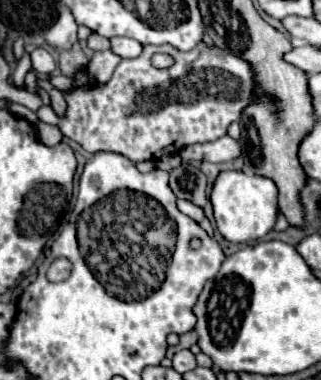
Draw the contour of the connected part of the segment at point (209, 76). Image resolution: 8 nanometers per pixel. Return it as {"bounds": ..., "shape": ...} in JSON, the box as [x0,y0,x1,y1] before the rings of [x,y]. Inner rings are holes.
{"bounds":[35,43,253,163],"shape":[[[205,43],[197,45],[191,53],[183,53],[171,45],[145,45],[143,53],[137,59],[123,59],[113,71],[111,81],[99,89],[73,89],[65,93],[67,111],[65,115],[57,115],[53,107],[39,107],[35,111],[37,119],[61,129],[67,139],[77,141],[85,151],[113,151],[121,153],[133,163],[139,161],[157,161],[163,155],[177,153],[183,145],[215,141],[227,133],[229,123],[239,119],[239,113],[249,105],[253,91],[253,73],[251,67],[231,53],[223,53],[219,47],[209,47]],[[155,53],[167,53],[173,57],[173,65],[169,69],[157,69],[151,63]]]}

